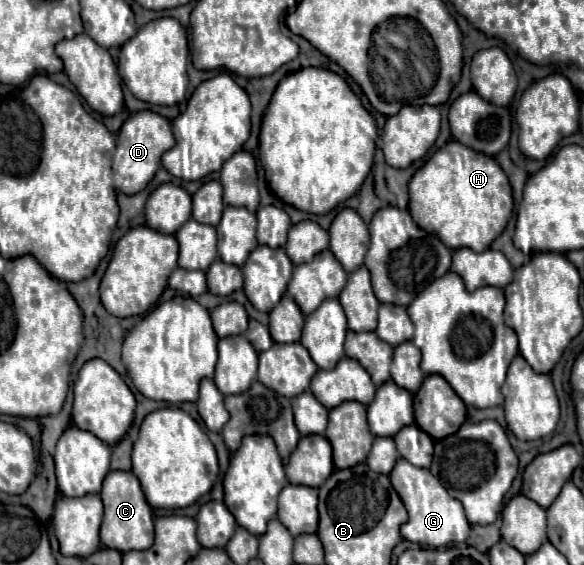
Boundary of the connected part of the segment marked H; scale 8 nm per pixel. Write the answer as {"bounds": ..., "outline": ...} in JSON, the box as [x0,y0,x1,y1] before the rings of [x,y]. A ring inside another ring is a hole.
{"bounds":[408,141,512,251],"outline":[[[448,141],[438,149],[410,179],[408,211],[418,227],[426,233],[438,235],[448,249],[470,247],[472,251],[484,251],[504,231],[512,209],[512,189],[502,167],[488,155]]]}

